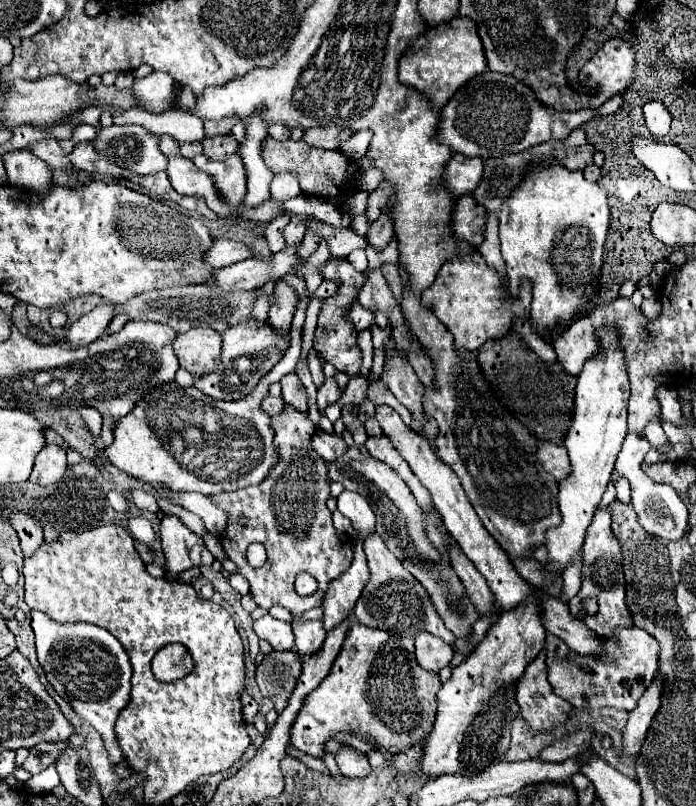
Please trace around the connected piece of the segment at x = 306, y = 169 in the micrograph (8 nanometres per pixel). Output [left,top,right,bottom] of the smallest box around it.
[264,137,360,207]

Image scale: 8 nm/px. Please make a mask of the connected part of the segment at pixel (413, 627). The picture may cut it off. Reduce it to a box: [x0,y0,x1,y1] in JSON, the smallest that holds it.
[354,533,454,645]

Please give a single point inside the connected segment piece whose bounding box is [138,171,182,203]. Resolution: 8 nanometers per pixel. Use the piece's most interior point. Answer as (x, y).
(158, 184)

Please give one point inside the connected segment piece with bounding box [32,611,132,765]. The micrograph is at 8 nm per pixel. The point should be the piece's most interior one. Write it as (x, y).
(84, 663)

